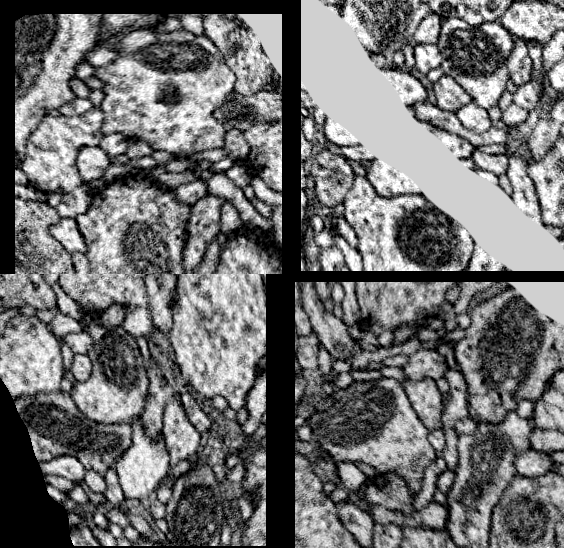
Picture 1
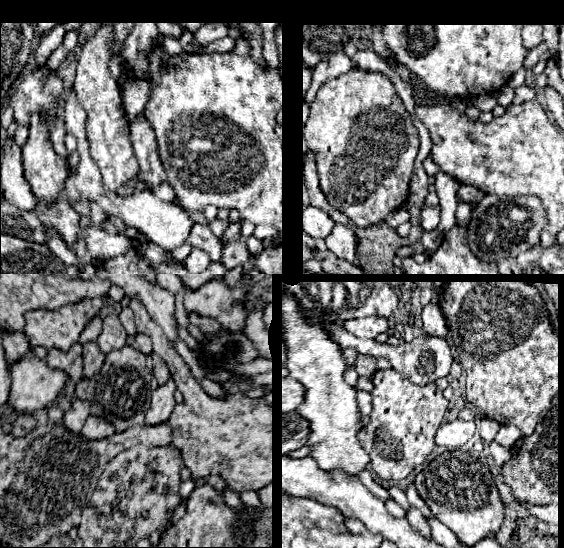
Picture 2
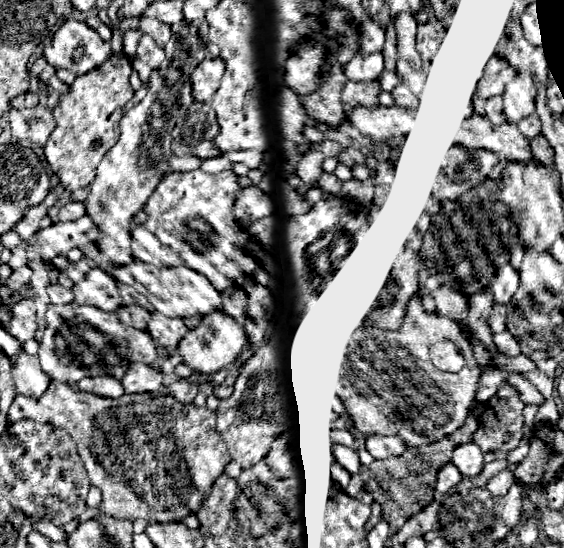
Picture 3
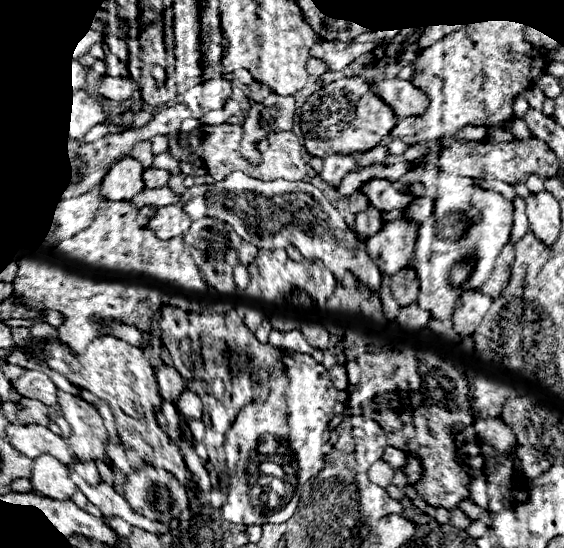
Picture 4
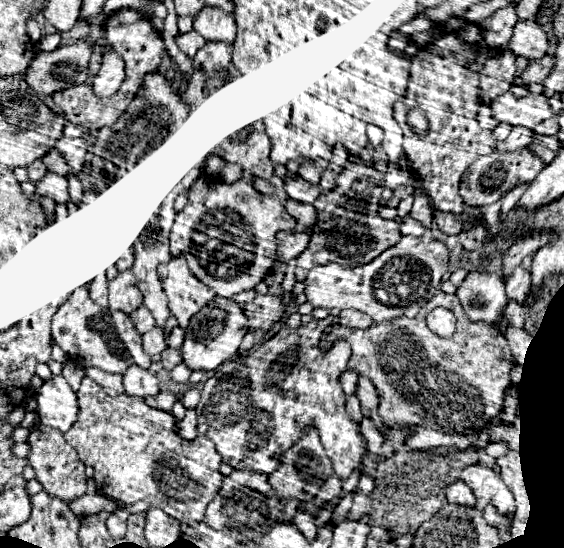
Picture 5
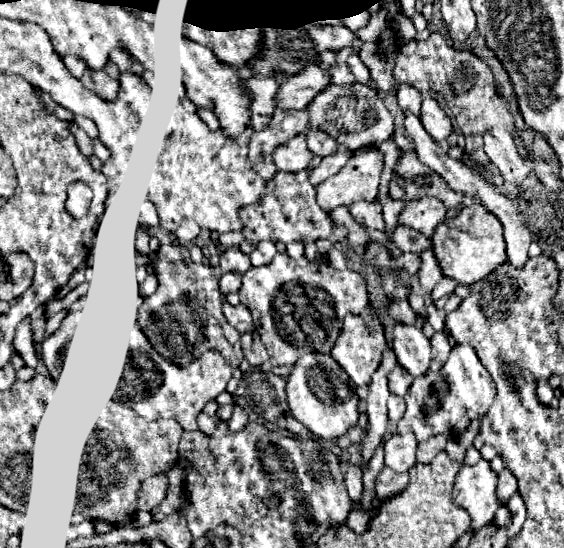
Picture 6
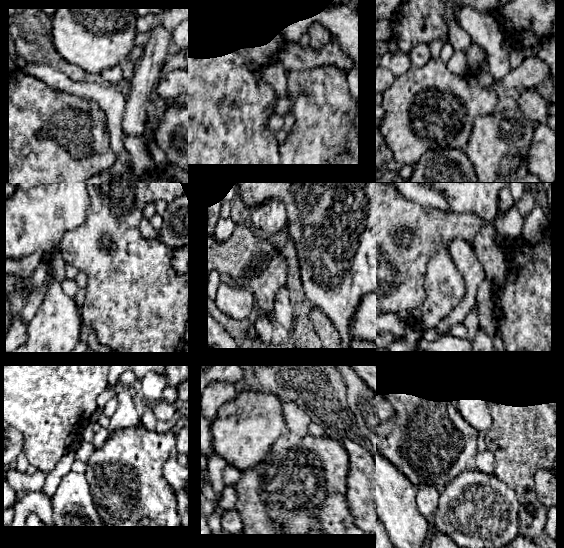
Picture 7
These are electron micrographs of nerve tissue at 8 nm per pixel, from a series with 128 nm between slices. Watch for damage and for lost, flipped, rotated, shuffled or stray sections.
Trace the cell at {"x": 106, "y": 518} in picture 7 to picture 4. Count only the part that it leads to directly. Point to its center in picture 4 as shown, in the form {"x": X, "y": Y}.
{"x": 245, "y": 366}

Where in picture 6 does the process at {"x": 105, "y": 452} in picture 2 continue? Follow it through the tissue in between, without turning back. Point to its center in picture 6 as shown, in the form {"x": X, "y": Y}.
{"x": 408, "y": 539}

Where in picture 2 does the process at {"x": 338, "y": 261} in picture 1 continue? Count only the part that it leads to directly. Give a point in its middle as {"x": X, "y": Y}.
{"x": 532, "y": 34}

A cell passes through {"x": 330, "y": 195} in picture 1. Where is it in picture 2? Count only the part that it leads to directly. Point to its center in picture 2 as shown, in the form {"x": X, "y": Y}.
{"x": 554, "y": 102}

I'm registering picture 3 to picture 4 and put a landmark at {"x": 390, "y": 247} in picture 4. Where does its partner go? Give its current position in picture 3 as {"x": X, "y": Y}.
{"x": 108, "y": 290}

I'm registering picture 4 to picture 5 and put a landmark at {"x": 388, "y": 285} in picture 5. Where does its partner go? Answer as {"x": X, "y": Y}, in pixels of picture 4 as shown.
{"x": 280, "y": 469}

